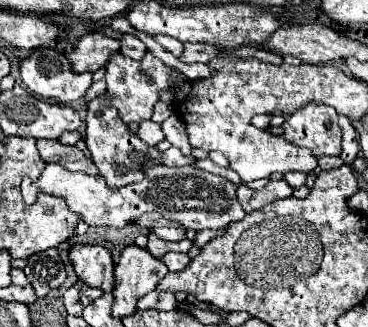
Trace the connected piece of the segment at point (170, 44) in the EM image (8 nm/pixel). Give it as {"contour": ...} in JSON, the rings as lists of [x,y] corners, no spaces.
{"contour":[[[154,35],[153,38],[170,53],[174,55],[174,52],[182,52],[183,43],[179,40],[172,38],[168,35]]]}

